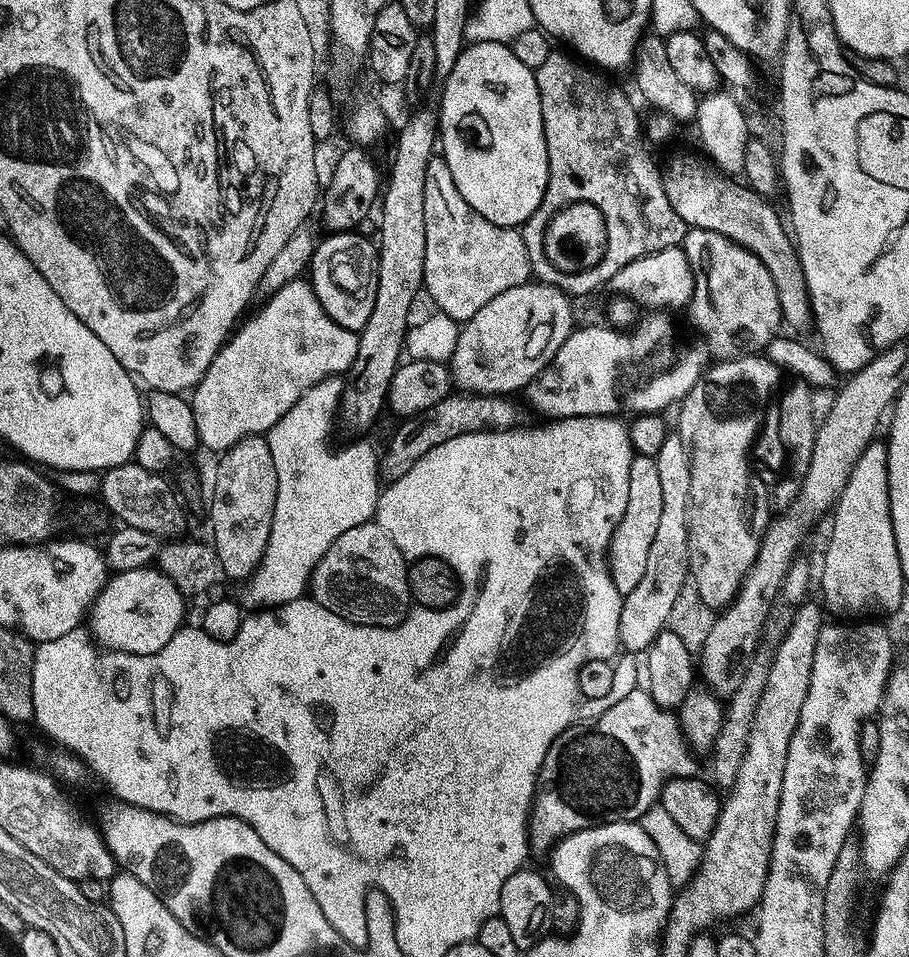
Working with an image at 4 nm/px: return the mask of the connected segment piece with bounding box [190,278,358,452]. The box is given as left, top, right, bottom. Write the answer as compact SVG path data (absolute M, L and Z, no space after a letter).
M307 279L286 282L261 304L264 305L252 317L249 315L220 345L203 378L191 389L190 403L201 449L224 452L239 440L247 441L256 428L252 404L280 404L279 411L286 413L324 380L347 373L354 362L354 354L358 354L357 333L338 326L328 317Z

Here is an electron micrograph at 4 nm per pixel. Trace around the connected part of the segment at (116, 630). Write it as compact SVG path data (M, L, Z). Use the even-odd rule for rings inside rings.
M159 567L126 570L115 573L105 584L92 604L86 624L91 639L101 649L149 656L160 652L162 646L166 646L166 642L170 642L170 638L180 631L185 623L184 603L184 593L174 586L170 578L166 578Z

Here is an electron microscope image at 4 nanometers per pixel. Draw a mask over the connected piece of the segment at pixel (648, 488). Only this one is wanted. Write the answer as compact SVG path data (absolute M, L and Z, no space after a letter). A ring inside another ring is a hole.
M633 455L630 462L630 498L626 498L626 511L622 513L622 522L618 522L608 547L608 573L621 596L630 594L630 590L638 586L646 570L646 561L650 546L654 542L654 533L658 530L660 515L662 485L658 479L658 462L655 456Z

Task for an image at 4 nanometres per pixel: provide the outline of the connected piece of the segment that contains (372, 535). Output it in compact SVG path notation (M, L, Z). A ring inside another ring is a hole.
M355 524L350 530L346 530L346 534L338 534L338 538L334 538L330 550L326 550L324 557L314 566L310 596L326 610L338 614L338 618L346 618L355 624L393 628L408 617L410 605L413 603L408 585L408 566L409 561L394 544L390 534L386 534L381 524Z

